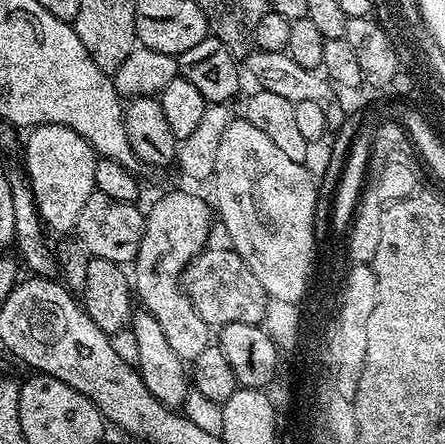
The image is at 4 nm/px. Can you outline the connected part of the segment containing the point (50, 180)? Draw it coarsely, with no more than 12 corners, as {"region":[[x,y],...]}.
{"region":[[39,125],[23,168],[50,234],[77,228],[98,155],[71,127]]}

